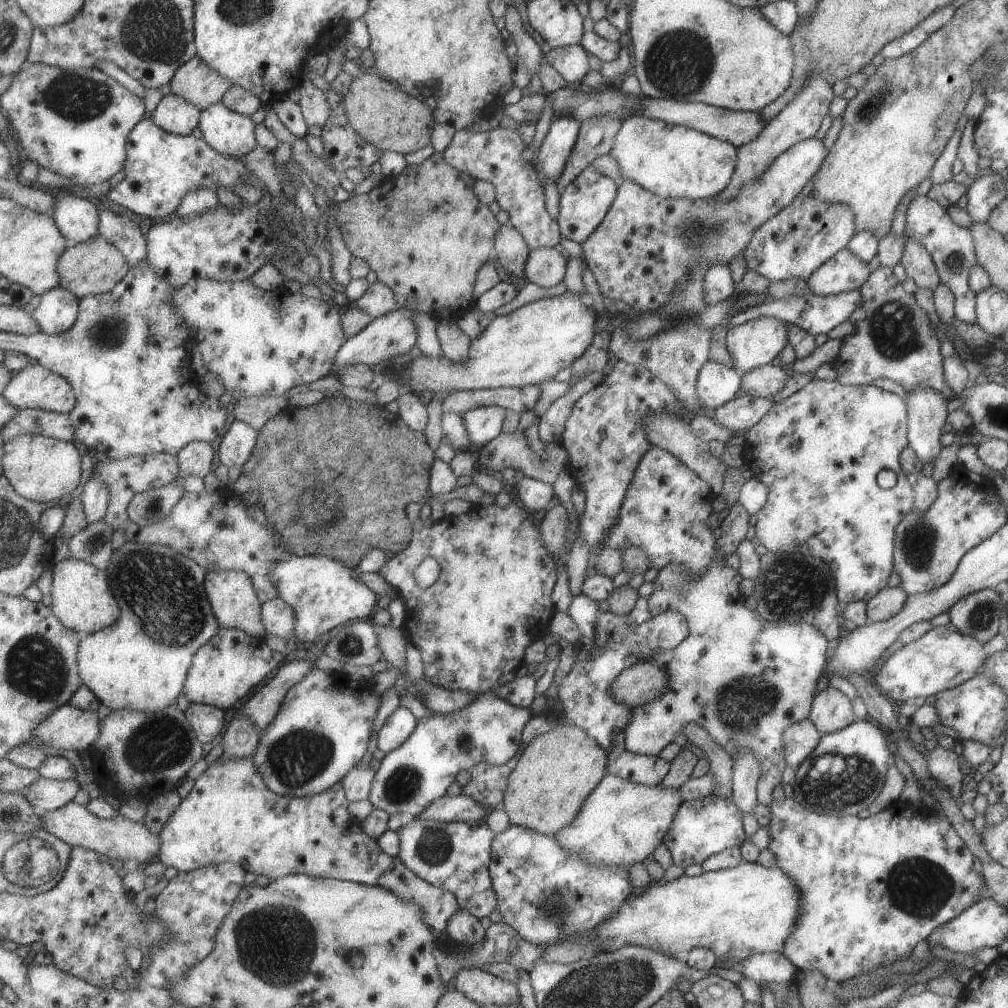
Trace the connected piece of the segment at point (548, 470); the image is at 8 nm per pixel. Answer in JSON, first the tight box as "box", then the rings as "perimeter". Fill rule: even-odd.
{"box":[477,428,567,485],"perimeter":[[[517,428],[515,432],[501,432],[501,434],[493,439],[491,442],[487,442],[484,446],[477,448],[477,457],[479,460],[480,468],[485,470],[493,470],[495,472],[503,470],[505,466],[511,466],[511,468],[518,468],[525,476],[533,477],[537,480],[549,483],[550,485],[555,484],[555,477],[564,467],[567,458],[567,452],[563,446],[560,446],[556,442],[548,442],[545,444],[543,452],[546,455],[546,460],[541,460],[539,454],[531,450],[529,446],[529,440],[525,436],[524,430]]]}

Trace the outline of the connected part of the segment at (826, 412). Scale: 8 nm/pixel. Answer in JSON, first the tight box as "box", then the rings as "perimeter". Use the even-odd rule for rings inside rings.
{"box":[741,379,913,603],"perimeter":[[[811,379],[800,389],[797,389],[787,398],[776,402],[759,422],[741,436],[742,460],[749,467],[752,476],[762,482],[768,490],[767,500],[761,510],[756,512],[757,519],[754,525],[755,542],[761,543],[767,551],[781,553],[786,551],[797,552],[803,556],[819,559],[827,567],[828,576],[831,578],[833,595],[839,602],[850,603],[853,601],[869,600],[881,589],[887,587],[887,579],[893,570],[892,550],[895,525],[898,525],[908,512],[913,511],[913,487],[907,483],[905,473],[900,467],[899,453],[908,445],[906,439],[906,413],[905,401],[895,393],[884,391],[871,384],[867,385],[842,385],[839,381],[826,381]],[[881,469],[891,470],[896,476],[895,485],[888,489],[880,488],[875,481],[877,472]]]}

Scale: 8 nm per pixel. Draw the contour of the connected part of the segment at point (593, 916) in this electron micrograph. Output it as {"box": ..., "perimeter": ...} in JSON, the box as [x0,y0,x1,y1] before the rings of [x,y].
{"box":[490,824,633,947],"perimeter":[[[510,824],[502,833],[497,833],[492,849],[490,873],[494,880],[495,892],[498,894],[498,910],[507,924],[532,943],[547,947],[560,942],[565,935],[586,933],[605,923],[611,915],[617,914],[618,906],[626,896],[633,894],[633,888],[627,879],[629,865],[620,867],[588,865],[581,857],[565,851],[558,844],[556,837],[521,825]]]}

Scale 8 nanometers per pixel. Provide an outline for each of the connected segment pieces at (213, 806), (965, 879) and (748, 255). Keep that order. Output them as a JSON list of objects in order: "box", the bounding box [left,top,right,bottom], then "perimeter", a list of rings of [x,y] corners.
[{"box":[159,757,461,932],"perimeter":[[[225,757],[207,766],[187,798],[165,825],[159,860],[178,872],[224,862],[243,865],[247,871],[280,879],[291,874],[311,875],[322,879],[341,879],[354,883],[383,887],[405,901],[414,901],[425,913],[426,923],[434,932],[445,932],[452,916],[461,905],[455,893],[432,885],[417,876],[399,857],[391,857],[375,837],[369,836],[362,823],[349,812],[349,798],[343,783],[337,783],[324,793],[306,797],[286,797],[272,791],[257,768],[254,757]]]},{"box":[767,797,982,983],"perimeter":[[[783,797],[781,800],[773,799],[768,804],[768,830],[769,842],[767,849],[772,852],[776,860],[776,866],[783,871],[796,884],[800,892],[798,900],[798,915],[790,933],[784,940],[782,953],[793,964],[797,971],[819,971],[829,982],[840,983],[851,977],[864,975],[873,967],[881,963],[892,963],[898,958],[909,956],[911,949],[920,940],[926,940],[934,928],[945,924],[955,918],[962,910],[965,910],[978,891],[982,876],[978,876],[971,870],[971,854],[966,844],[959,838],[951,823],[943,814],[930,811],[925,806],[913,809],[907,806],[905,800],[900,798],[883,810],[870,814],[866,818],[859,819],[853,815],[835,816],[818,815],[801,808],[801,805],[791,797]]]},{"box":[742,192,855,282],"perimeter":[[[811,192],[795,197],[774,217],[766,220],[751,235],[747,248],[742,252],[746,268],[760,274],[770,282],[787,279],[807,280],[808,276],[841,250],[855,234],[852,210],[841,203],[824,203]]]}]

